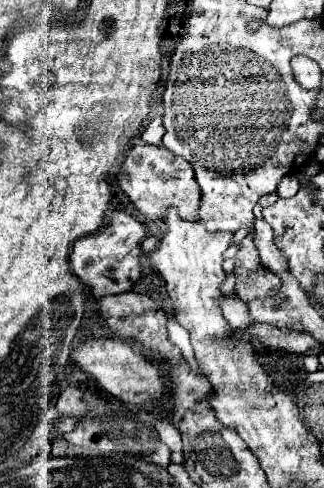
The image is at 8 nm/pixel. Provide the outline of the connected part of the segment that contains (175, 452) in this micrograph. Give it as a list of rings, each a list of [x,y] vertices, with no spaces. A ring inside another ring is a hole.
[[[156,418],[154,420],[154,428],[158,432],[158,438],[160,442],[164,442],[170,452],[172,452],[172,462],[176,464],[182,464],[184,462],[184,456],[182,456],[182,440],[180,440],[180,432],[166,420],[166,418]]]

